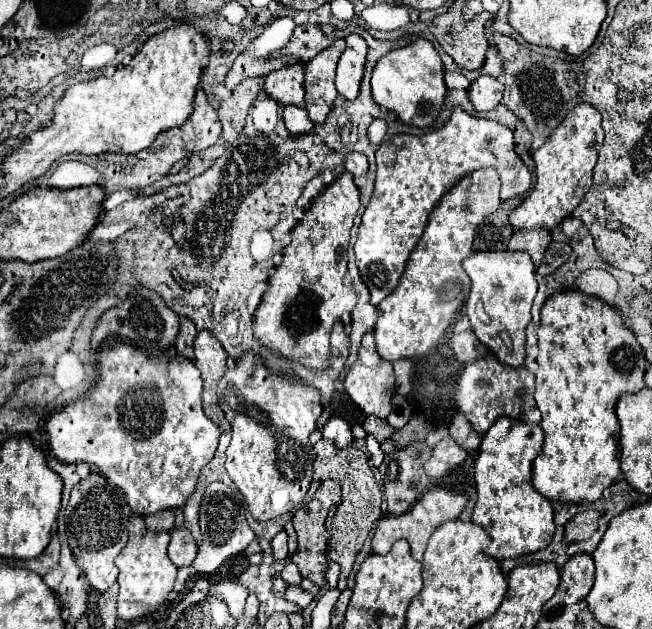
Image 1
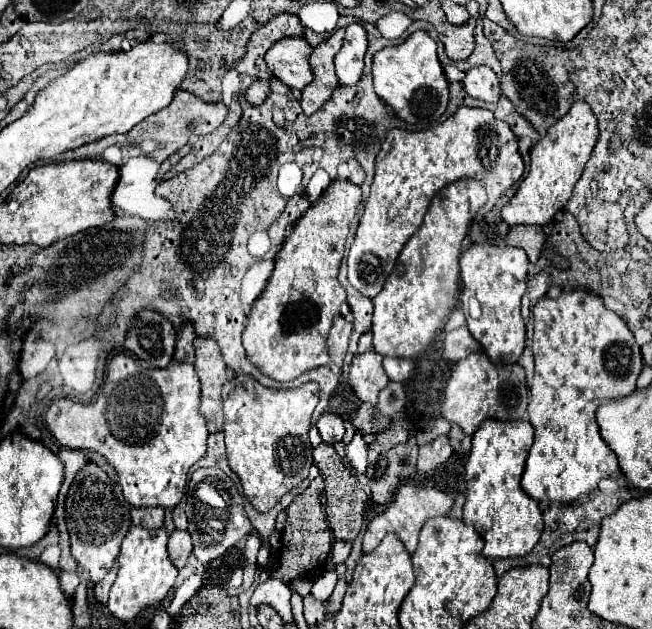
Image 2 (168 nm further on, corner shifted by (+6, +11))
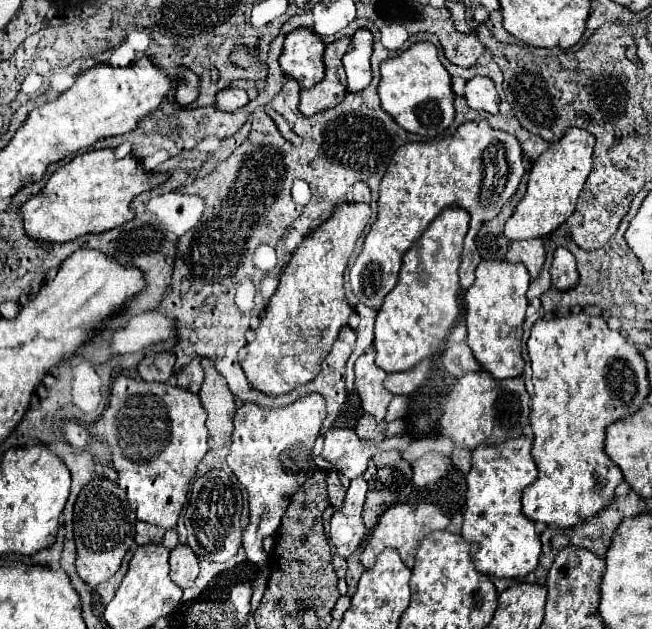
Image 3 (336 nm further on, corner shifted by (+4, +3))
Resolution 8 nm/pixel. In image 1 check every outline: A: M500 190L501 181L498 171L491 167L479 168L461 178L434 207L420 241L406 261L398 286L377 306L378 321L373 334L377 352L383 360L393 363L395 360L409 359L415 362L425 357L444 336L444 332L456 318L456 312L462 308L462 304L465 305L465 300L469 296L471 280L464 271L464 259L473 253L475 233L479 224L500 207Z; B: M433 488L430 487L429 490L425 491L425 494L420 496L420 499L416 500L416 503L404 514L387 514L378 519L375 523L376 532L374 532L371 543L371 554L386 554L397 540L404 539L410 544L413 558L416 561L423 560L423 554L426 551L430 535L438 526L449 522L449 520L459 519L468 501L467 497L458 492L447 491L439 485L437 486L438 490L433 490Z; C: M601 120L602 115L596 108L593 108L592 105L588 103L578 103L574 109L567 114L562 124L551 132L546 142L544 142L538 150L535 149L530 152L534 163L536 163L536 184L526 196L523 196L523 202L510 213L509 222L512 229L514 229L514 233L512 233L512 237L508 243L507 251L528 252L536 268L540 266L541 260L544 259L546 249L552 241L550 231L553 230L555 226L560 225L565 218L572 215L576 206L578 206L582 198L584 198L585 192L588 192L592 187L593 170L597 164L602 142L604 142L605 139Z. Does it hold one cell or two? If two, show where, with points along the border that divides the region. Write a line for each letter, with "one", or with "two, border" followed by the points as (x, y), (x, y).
A: one
B: one
C: two, border (514, 231), (538, 227), (549, 231)

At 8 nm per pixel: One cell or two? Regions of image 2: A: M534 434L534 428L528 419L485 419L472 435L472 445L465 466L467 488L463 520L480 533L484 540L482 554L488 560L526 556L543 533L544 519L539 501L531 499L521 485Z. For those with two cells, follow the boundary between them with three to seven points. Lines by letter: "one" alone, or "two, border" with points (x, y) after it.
A: one

